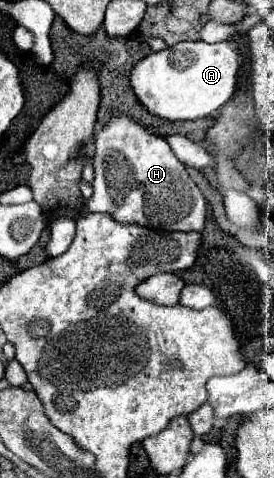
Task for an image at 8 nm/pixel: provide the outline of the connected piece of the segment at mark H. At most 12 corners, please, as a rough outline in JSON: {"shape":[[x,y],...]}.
{"shape":[[130,115],[94,133],[88,211],[202,231],[206,199]]}

